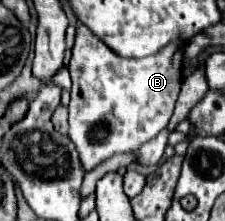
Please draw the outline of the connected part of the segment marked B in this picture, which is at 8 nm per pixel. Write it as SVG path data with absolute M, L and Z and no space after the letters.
M84 24L76 28L76 42L70 58L70 116L68 138L74 142L84 172L94 170L114 154L140 148L166 128L182 84L186 42L170 42L152 56L124 58L108 48Z

